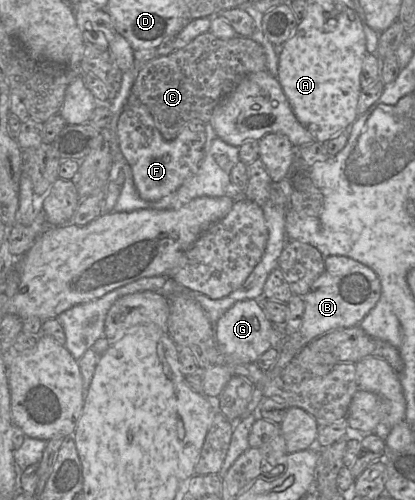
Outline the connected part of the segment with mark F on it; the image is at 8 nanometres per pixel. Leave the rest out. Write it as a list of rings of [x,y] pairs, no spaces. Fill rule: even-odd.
[[[131,93],[118,120],[116,134],[120,150],[132,170],[136,190],[139,196],[146,201],[158,201],[176,191],[188,177],[198,171],[205,156],[206,130],[204,123],[192,120],[182,128],[174,140],[166,141],[156,127],[148,108]]]

